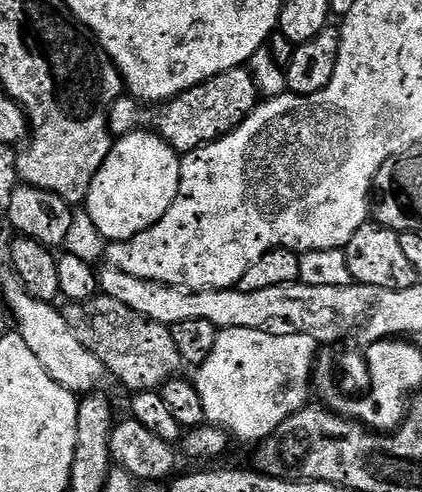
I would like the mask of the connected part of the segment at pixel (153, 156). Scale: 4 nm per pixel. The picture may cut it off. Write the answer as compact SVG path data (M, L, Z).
M153 131L130 133L119 137L108 151L108 159L96 171L84 210L107 242L127 241L152 227L172 207L180 187L182 157Z

